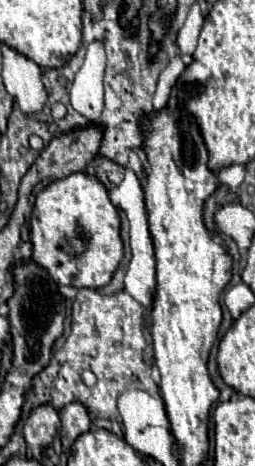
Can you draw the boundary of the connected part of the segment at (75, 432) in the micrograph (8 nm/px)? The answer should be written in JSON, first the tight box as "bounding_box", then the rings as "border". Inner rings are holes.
{"bounding_box":[60,403,92,447],"border":[[[68,403],[66,407],[62,407],[60,419],[62,419],[60,437],[62,437],[64,447],[70,447],[78,439],[78,435],[90,431],[92,427],[88,409],[82,403]]]}

